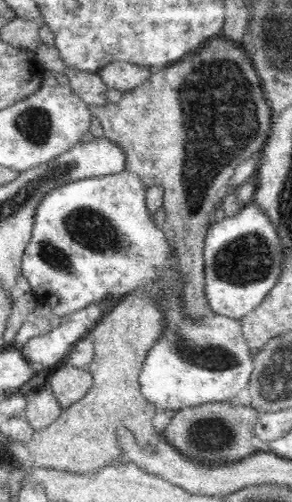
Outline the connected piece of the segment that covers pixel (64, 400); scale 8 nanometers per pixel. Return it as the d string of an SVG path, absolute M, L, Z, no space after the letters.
M66 364L58 368L48 381L53 394L64 410L86 395L92 387L93 377L89 370Z

